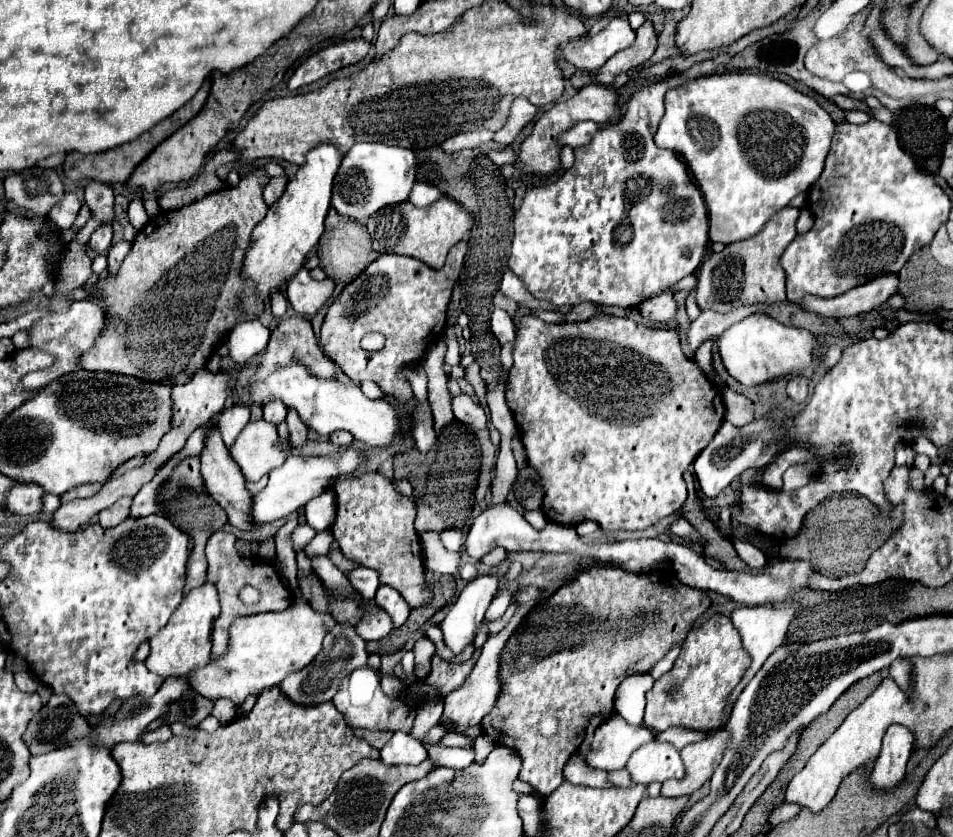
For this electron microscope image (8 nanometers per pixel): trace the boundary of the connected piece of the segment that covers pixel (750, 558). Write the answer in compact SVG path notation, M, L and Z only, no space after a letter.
M731 536L731 540L733 540L733 546L735 546L737 554L739 554L751 568L761 570L761 568L767 564L767 558L765 558L765 554L763 554L759 548L755 548L753 544L749 544L747 540L737 538L737 536Z

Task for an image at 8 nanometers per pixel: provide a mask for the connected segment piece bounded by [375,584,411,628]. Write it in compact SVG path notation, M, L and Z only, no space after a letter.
M379 584L377 594L375 594L375 600L391 616L395 628L399 628L409 618L409 612L411 610L405 604L405 598L395 588L389 588L387 584Z

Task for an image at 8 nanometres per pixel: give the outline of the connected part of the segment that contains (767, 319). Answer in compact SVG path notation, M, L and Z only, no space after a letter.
M751 314L745 320L733 324L717 338L721 360L727 372L739 380L743 386L761 386L775 382L791 372L801 372L809 368L813 352L819 346L815 334L777 322L767 314Z

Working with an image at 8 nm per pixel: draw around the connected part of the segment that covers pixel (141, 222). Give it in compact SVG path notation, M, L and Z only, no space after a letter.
M133 200L133 202L129 204L129 212L127 212L127 214L129 214L131 226L137 228L137 230L141 230L141 228L147 224L147 220L149 220L149 216L147 216L141 200Z

